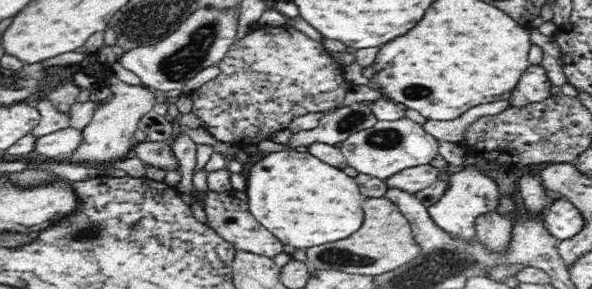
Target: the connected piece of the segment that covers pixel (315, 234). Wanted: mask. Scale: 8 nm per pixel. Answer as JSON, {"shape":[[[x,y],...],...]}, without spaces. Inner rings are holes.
{"shape":[[[307,150],[271,152],[263,156],[250,170],[249,183],[245,191],[248,197],[248,210],[263,227],[282,241],[289,251],[322,246],[345,239],[363,225],[361,209],[363,197],[355,179],[323,163],[323,160],[311,155]]]}

